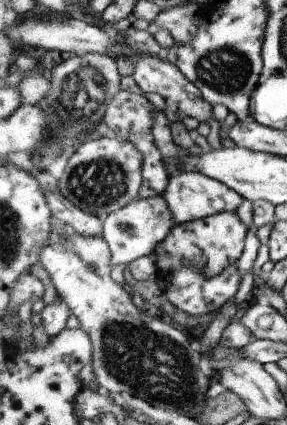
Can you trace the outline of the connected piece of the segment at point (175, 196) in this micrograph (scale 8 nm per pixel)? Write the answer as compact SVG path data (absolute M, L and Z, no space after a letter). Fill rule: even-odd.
M187 172L170 178L170 185L167 186L164 197L165 202L170 206L171 216L173 216L176 225L190 223L223 212L235 213L235 210L239 208L239 204L243 202L243 197L239 192L229 188L224 182L211 178L206 174Z

